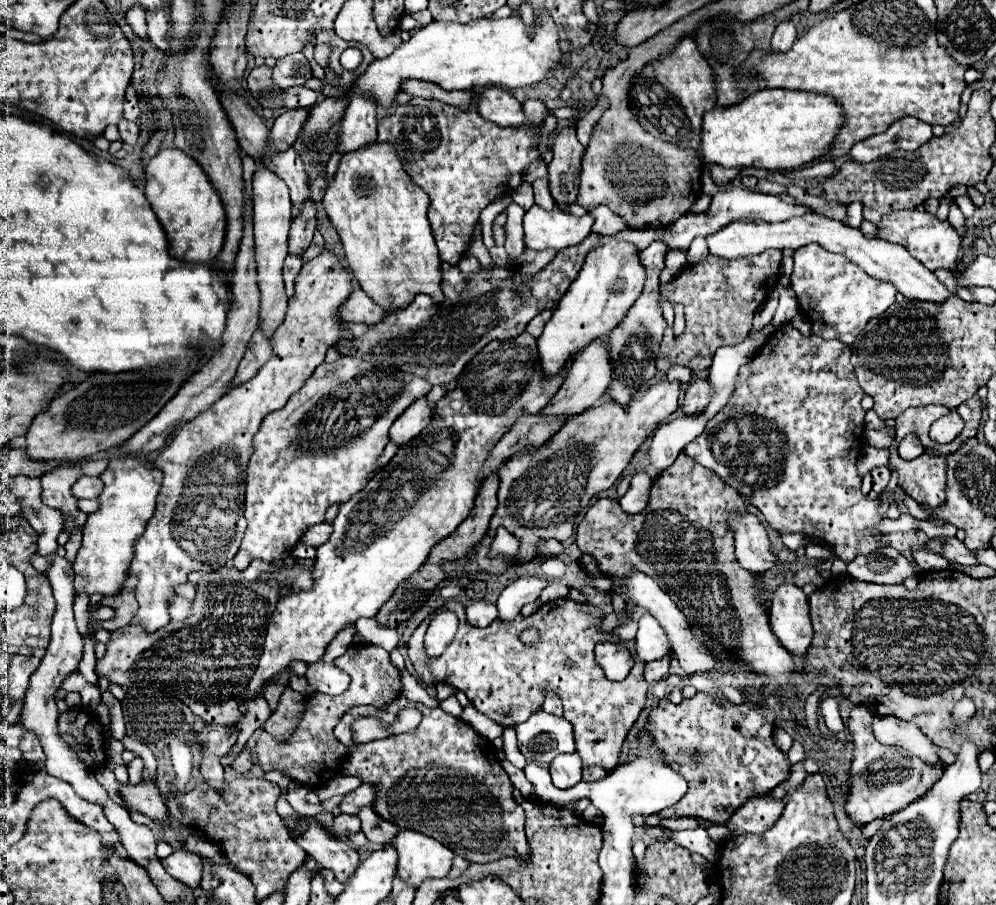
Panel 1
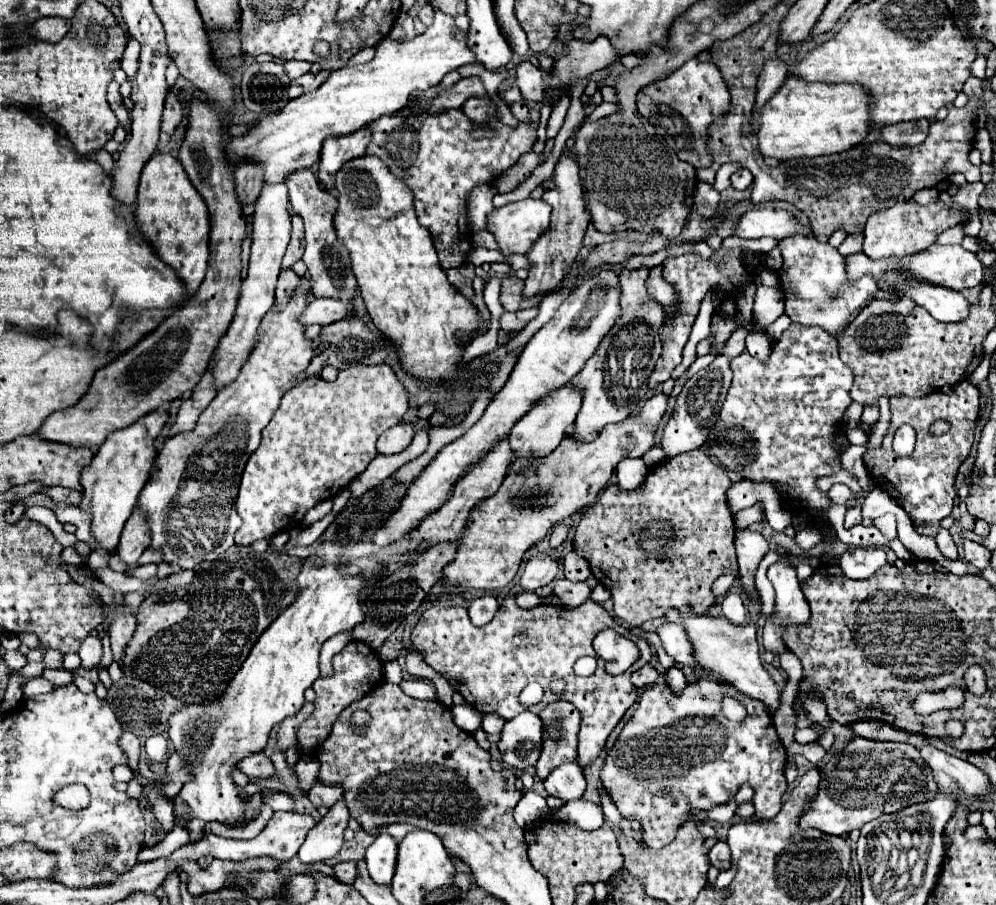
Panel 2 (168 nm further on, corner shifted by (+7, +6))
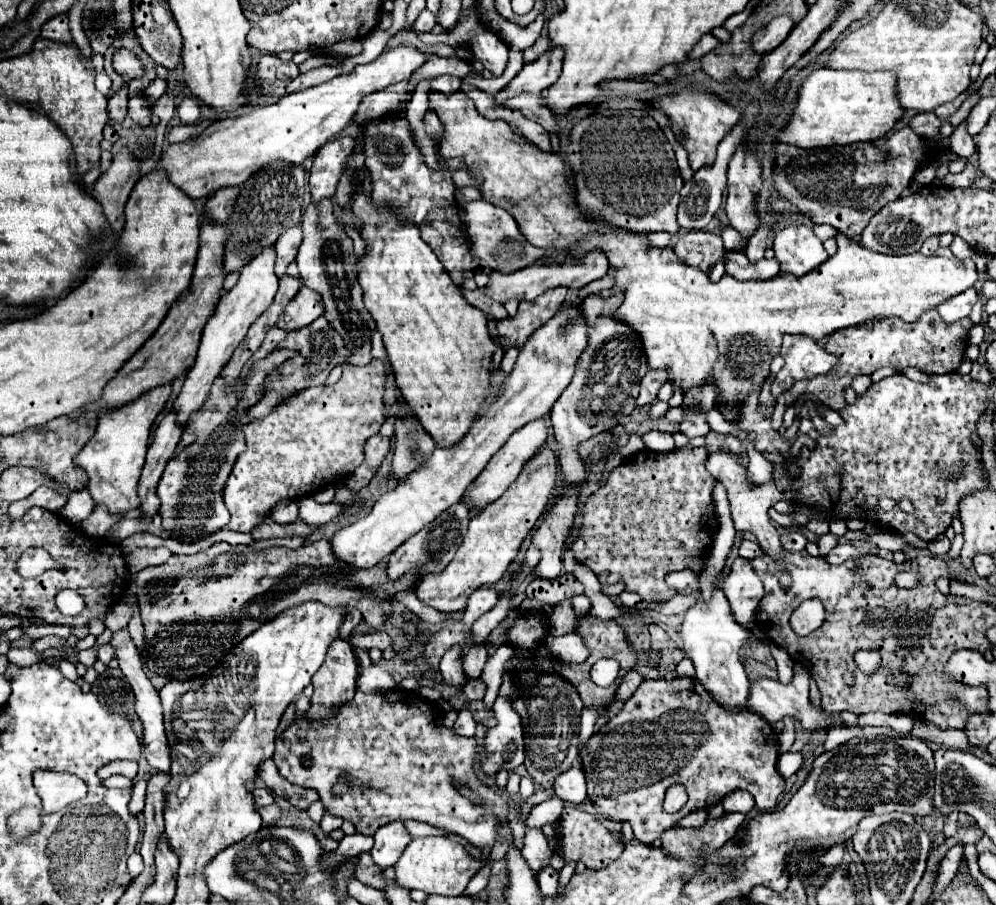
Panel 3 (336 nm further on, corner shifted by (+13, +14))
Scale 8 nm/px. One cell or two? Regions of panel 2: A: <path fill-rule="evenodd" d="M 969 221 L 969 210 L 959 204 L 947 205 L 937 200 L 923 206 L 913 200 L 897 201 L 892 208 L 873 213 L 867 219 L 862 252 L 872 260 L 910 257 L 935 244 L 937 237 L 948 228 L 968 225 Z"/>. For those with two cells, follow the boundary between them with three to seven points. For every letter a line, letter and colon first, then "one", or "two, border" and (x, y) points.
A: one

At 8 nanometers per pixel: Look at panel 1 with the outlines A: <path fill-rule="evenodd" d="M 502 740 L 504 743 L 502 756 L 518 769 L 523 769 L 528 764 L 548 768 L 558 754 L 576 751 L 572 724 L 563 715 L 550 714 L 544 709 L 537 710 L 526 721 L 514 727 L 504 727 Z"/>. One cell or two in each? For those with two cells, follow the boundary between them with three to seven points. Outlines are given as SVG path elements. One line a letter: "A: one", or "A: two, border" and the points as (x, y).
A: two, border (513, 727), (517, 748), (528, 763)

